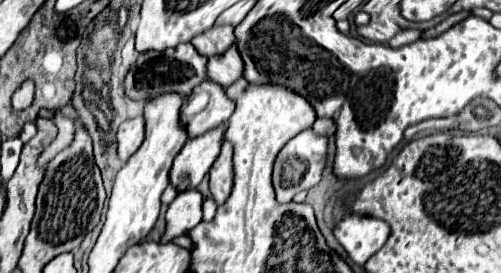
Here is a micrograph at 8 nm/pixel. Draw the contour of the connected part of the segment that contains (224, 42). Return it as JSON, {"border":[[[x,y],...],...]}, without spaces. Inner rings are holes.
{"border":[[[224,25],[224,27],[212,27],[202,35],[196,35],[192,45],[198,49],[200,55],[204,57],[214,57],[222,55],[222,51],[228,51],[236,43],[234,37],[234,27]]]}

